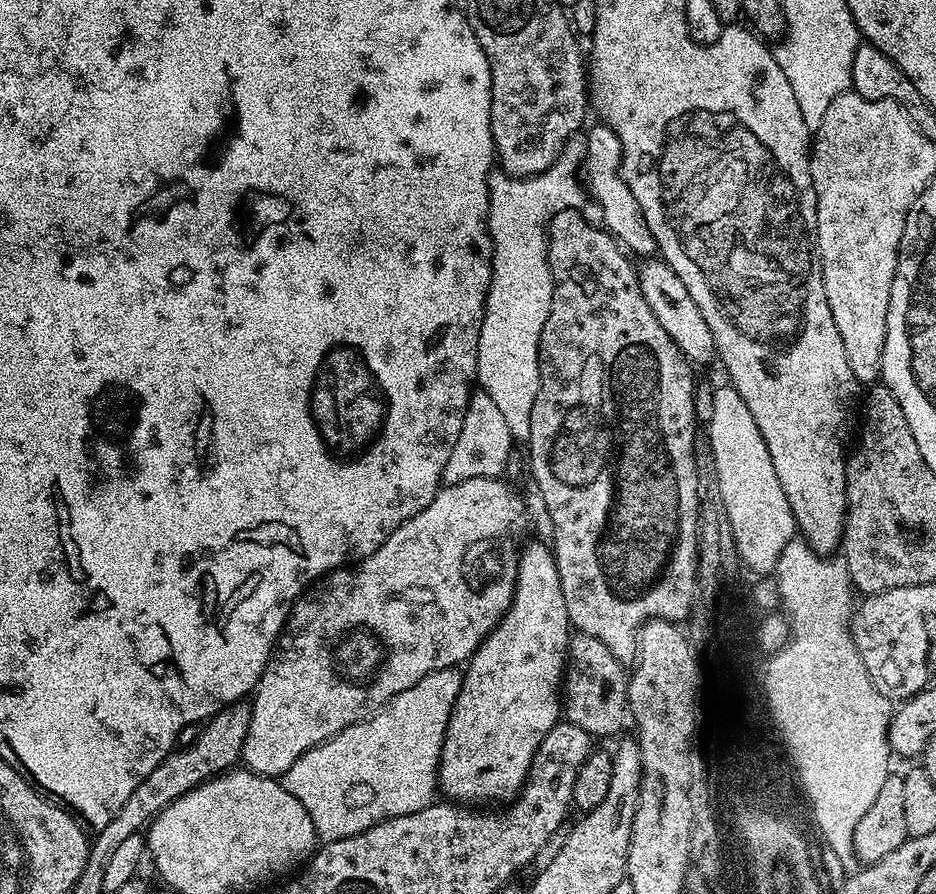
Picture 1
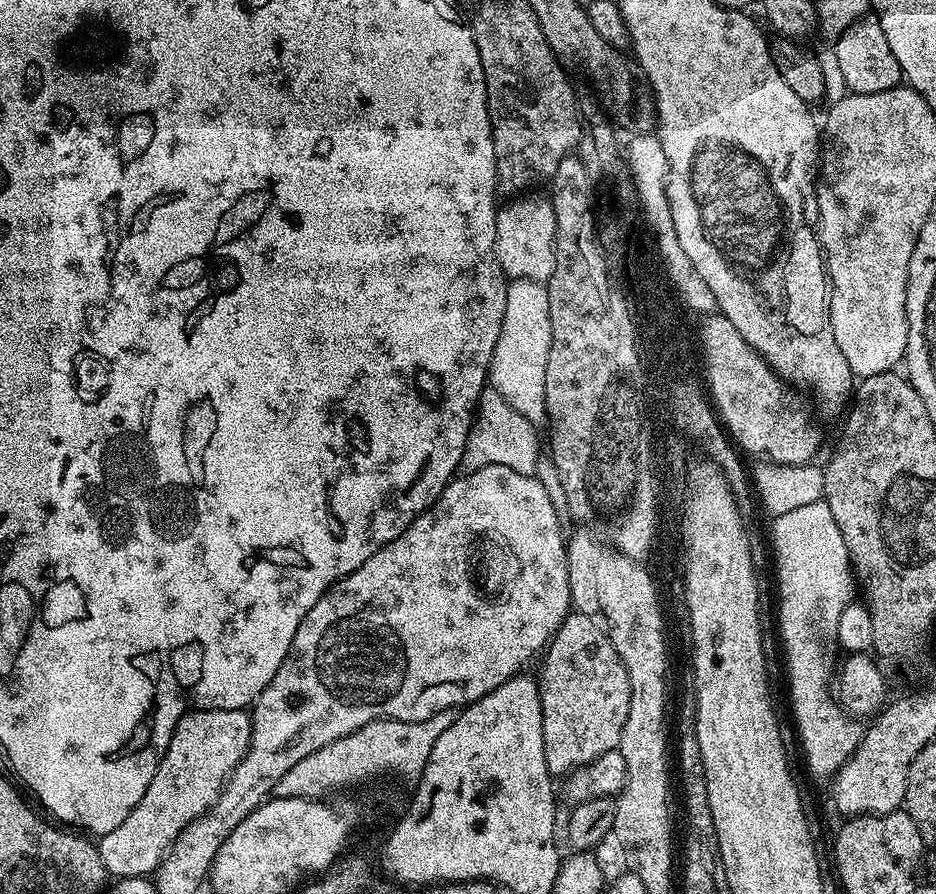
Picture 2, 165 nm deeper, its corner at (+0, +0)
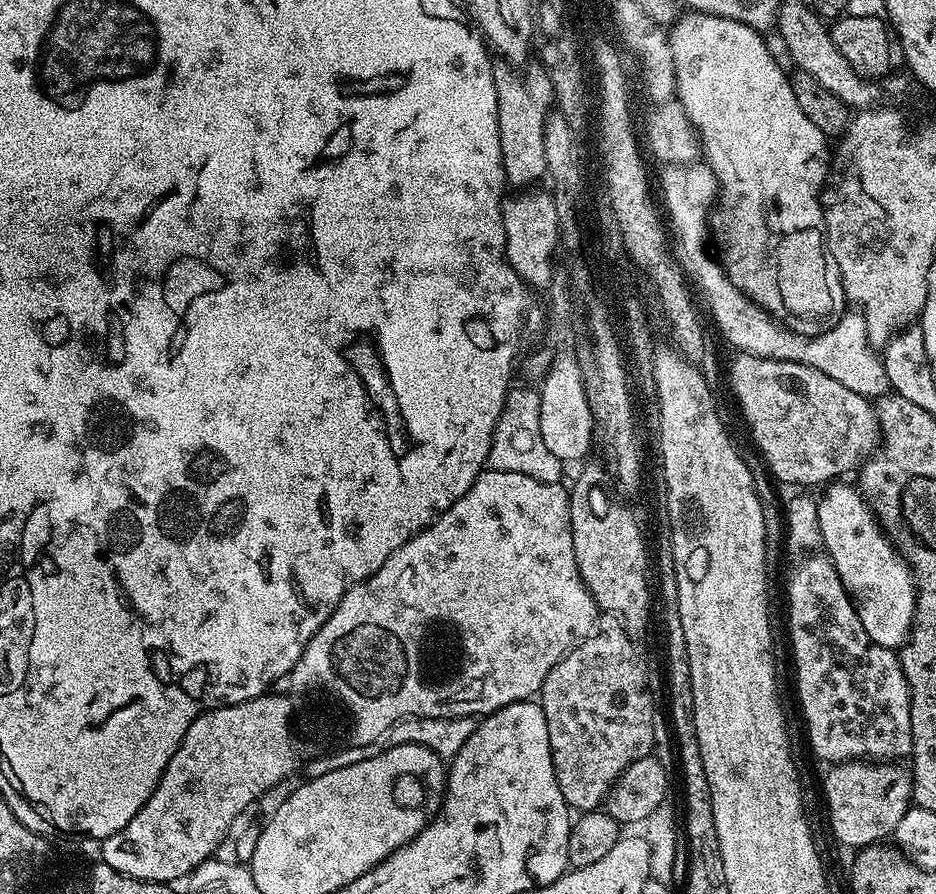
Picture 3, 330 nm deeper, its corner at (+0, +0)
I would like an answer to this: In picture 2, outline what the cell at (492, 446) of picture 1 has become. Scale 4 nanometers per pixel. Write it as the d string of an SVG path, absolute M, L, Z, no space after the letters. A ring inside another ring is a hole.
M485 387L476 404L476 414L466 438L466 450L462 454L459 471L467 474L486 466L510 466L510 470L518 470L518 474L536 476L536 467L540 464L540 440L536 432L537 425L522 418L522 414L518 414L518 410L514 410L514 406L498 394L498 390Z

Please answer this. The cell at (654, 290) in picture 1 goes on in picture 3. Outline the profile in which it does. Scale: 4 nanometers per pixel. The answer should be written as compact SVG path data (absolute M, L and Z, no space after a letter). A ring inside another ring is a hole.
M743 354L735 357L737 360L732 364L732 392L736 395L736 400L740 403L740 412L744 415L744 420L748 423L748 432L752 435L752 440L756 443L758 451L764 455L764 460L768 463L768 468L784 484L820 484L827 485L837 478L844 478L847 472L855 473L881 447L882 431L880 422L876 417L876 410L873 401L862 394L854 394L854 390L846 390L842 382L834 382L830 374L822 374L822 370L814 370L805 364L798 362L786 362L785 360L771 360L770 358L758 358L757 356L746 356Z

